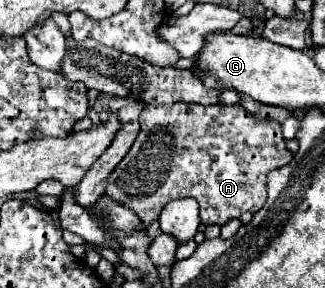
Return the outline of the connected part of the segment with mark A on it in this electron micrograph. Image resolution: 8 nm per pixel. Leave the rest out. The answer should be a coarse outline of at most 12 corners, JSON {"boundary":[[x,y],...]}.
{"boundary":[[146,105],[106,193],[148,227],[256,213],[294,157],[242,105]]}

